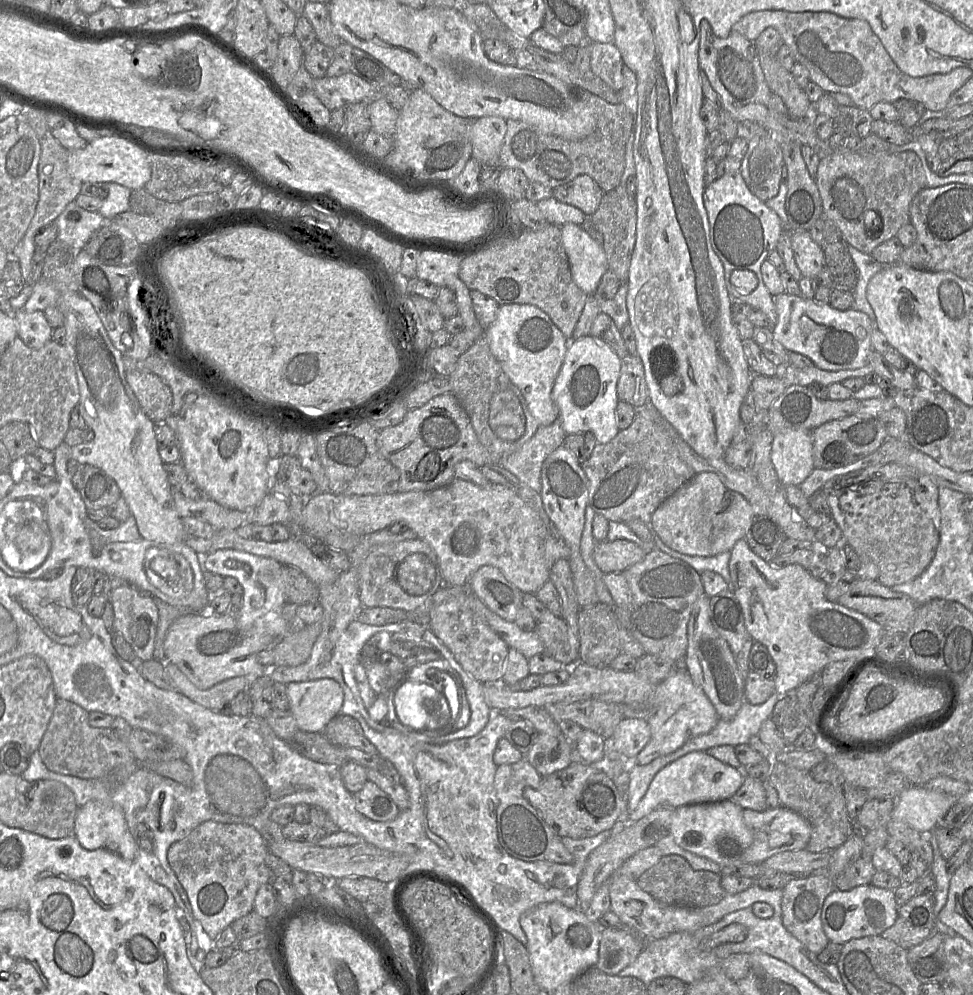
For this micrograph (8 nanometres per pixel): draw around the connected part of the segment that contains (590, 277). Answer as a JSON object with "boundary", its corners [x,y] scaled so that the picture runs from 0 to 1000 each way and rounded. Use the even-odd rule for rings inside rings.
{"boundary":[[[582,224],[576,232],[588,280],[596,291],[608,297],[620,275],[626,270],[622,252],[595,226]]]}

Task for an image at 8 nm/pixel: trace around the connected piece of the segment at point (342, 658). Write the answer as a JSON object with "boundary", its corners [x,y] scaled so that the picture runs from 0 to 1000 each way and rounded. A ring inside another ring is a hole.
{"boundary":[[[367,622],[359,627],[344,648],[345,661],[349,667],[354,684],[361,693],[371,719],[375,722],[375,726],[379,731],[392,730],[380,722],[369,697],[368,683],[375,681],[374,675],[369,668],[370,658],[376,657],[379,659],[381,655],[381,653],[372,653],[372,650],[381,639],[387,640],[386,643],[390,645],[396,644],[403,649],[408,648],[407,643],[401,643],[400,639],[388,639],[391,637],[406,636],[405,634],[393,634],[387,632],[388,630],[400,630],[400,628],[378,628]]]}

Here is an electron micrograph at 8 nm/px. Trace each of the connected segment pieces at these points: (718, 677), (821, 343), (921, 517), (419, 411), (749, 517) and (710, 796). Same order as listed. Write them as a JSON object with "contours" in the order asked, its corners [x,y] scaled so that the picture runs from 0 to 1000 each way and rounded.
{"contours":[[[[723,596],[712,607],[707,626],[707,651],[702,662],[705,674],[713,686],[729,702],[740,724],[753,722],[766,706],[765,688],[747,644],[734,631],[729,619],[730,600]]],[[[809,294],[794,297],[799,324],[793,336],[811,354],[831,360],[836,367],[849,373],[877,372],[888,369],[896,354],[895,335],[898,324],[879,311],[862,313],[851,305]]],[[[911,465],[857,479],[843,493],[850,501],[855,522],[864,532],[868,546],[878,552],[884,564],[901,568],[904,587],[916,591],[937,584],[957,566],[965,546],[966,515],[964,488],[953,478],[931,468]]],[[[466,395],[450,397],[435,408],[419,412],[410,426],[391,432],[386,447],[392,457],[410,473],[409,494],[442,493],[458,488],[469,480],[468,468],[476,462],[482,462],[492,470],[501,466],[511,466],[514,462],[506,461],[504,455],[493,445],[482,418]]],[[[724,473],[686,501],[672,514],[669,527],[690,552],[730,560],[750,554],[760,542],[766,541],[775,520],[772,507],[763,496],[747,490],[736,475]]],[[[712,755],[688,767],[671,782],[656,811],[646,817],[646,825],[654,825],[678,810],[696,813],[709,808],[734,807],[749,804],[763,790],[766,781],[726,755]]]]}

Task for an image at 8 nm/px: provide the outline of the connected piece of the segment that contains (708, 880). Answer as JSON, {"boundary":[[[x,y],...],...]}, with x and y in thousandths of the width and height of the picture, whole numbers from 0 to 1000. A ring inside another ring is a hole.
{"boundary":[[[686,859],[654,884],[656,890],[681,910],[711,914],[724,913],[739,908],[746,896],[741,890],[741,879],[724,874],[713,874],[708,867],[696,859]]]}

